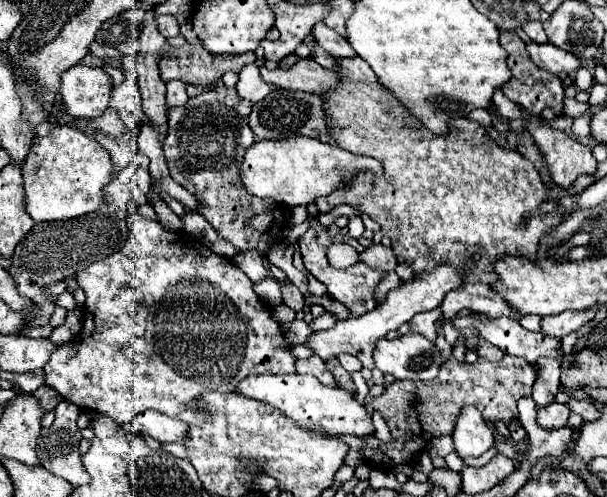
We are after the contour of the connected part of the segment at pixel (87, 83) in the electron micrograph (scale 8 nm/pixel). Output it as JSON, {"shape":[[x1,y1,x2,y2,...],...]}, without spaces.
{"shape":[[79,63,61,73,61,101,73,117,95,119,103,115,109,107,111,89,111,79,101,67]]}

